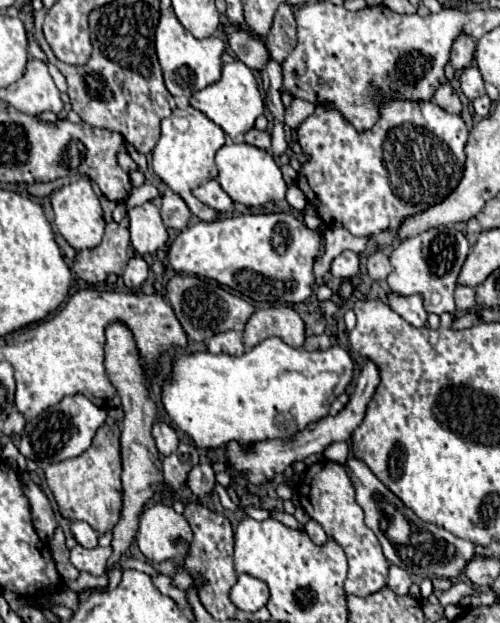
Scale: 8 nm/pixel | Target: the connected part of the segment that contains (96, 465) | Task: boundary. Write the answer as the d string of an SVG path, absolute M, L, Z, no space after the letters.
M106 422L98 428L92 446L72 458L58 464L49 464L44 470L46 484L52 490L58 510L66 520L84 520L98 534L110 532L118 520L122 510L122 462L120 462L120 428L114 422Z

